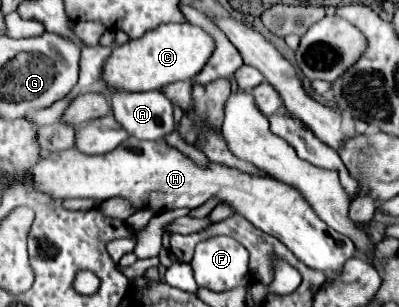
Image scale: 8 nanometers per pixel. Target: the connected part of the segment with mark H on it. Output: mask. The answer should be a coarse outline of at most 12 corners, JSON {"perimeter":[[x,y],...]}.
{"perimeter":[[164,141],[52,153],[52,197],[120,195],[156,213],[216,195],[328,283],[356,255],[294,187]]}

